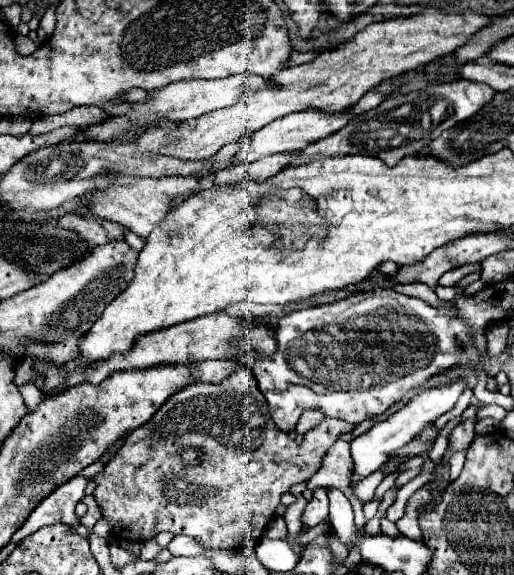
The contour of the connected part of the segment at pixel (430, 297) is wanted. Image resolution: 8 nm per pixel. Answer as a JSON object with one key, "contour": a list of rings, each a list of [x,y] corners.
{"contour":[[[413,282],[413,284],[397,284],[397,286],[393,286],[393,290],[401,290],[401,292],[409,294],[409,296],[417,296],[417,298],[425,300],[431,306],[447,306],[443,300],[437,298],[437,294],[429,286],[419,284],[419,282]]]}

